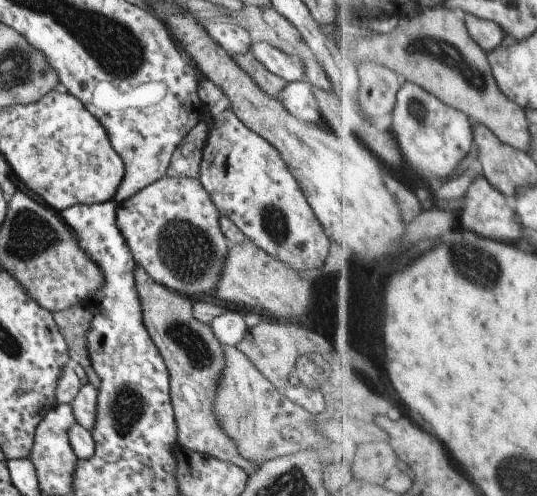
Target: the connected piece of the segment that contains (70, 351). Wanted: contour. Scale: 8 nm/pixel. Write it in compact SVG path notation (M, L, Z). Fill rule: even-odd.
M80 303L51 313L55 326L65 339L67 359L72 359L85 371L85 378L92 387L97 388L98 376L94 373L89 362L85 346L85 331L91 318L90 310Z

